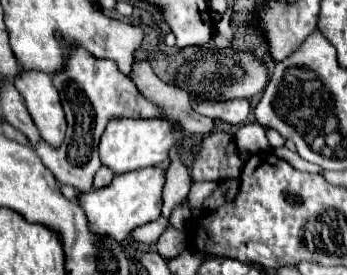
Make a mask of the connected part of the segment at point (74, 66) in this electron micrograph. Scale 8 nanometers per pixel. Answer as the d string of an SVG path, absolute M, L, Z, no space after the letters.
M69 48L69 52L65 52L65 54L67 54L65 70L53 74L51 78L53 78L53 84L55 84L59 96L61 96L61 104L63 104L63 110L65 110L67 136L65 136L61 148L51 148L51 146L41 148L41 144L39 144L35 150L37 150L39 158L43 160L43 164L49 166L49 170L55 174L59 184L73 186L79 192L89 192L93 188L93 176L101 168L101 162L95 162L95 158L99 160L99 154L93 152L93 150L97 148L99 138L101 138L109 120L113 120L113 118L161 118L161 120L167 120L167 116L161 112L161 108L157 104L153 104L151 100L141 96L141 92L137 90L133 80L127 78L125 74L121 74L111 60L97 60L95 56L91 56L83 48L73 48L73 52Z

